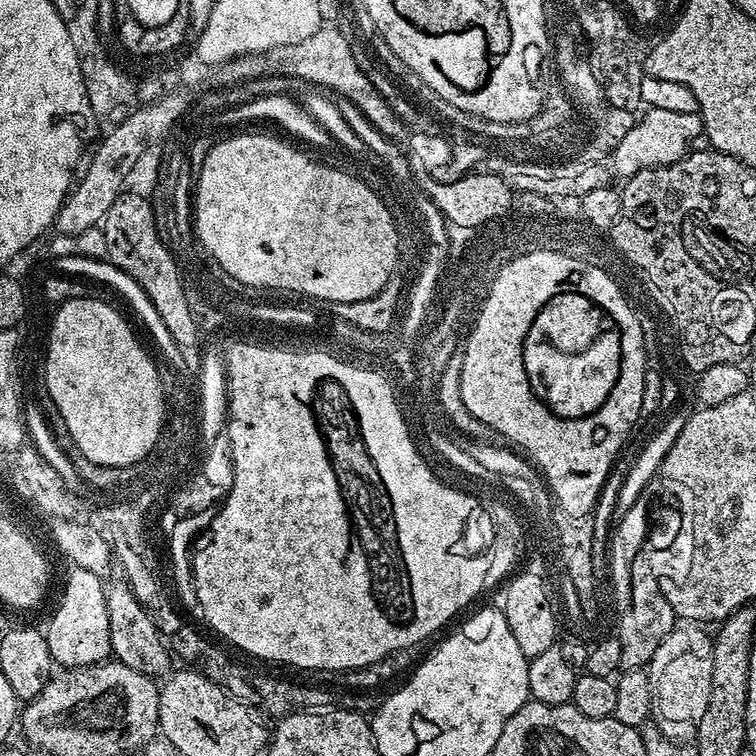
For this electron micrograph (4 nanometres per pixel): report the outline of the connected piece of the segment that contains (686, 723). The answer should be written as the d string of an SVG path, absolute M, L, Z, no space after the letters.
M677 626L654 650L654 658L647 666L652 683L652 714L655 727L667 740L688 742L697 735L697 724L706 713L710 701L713 677L713 637L700 626Z

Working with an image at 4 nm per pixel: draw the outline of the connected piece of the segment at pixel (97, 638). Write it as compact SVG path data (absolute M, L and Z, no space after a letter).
M73 567L60 605L46 627L48 645L53 661L65 669L89 668L92 664L102 664L113 655L110 640L110 622L107 616L106 584L88 570Z

